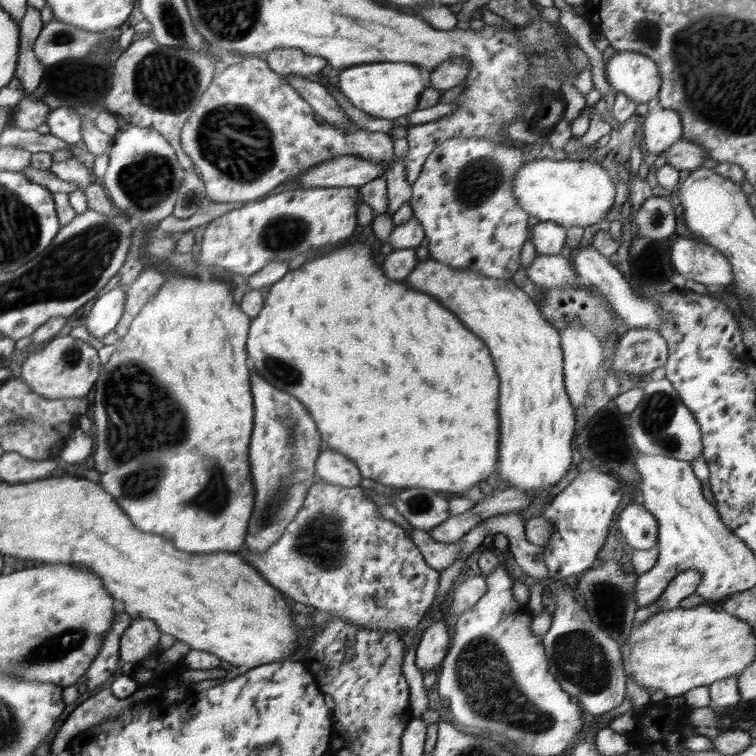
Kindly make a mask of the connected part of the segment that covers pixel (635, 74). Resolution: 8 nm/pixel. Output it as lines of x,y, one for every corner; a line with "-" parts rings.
618,51
604,69
608,83
614,86
616,92
623,92
635,102
650,102
660,90
658,66
643,54

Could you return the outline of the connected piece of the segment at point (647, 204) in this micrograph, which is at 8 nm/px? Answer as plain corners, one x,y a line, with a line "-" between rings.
661,196
647,198
631,212
636,235
660,242
676,235
676,215
670,200

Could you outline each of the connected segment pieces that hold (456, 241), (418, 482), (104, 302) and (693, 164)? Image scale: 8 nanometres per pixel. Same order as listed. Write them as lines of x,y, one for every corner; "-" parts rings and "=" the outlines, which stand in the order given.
457,136
450,140
445,140
440,146
437,146
433,152
426,158
422,165
418,178
411,184
412,185
412,198
409,200
413,208
413,215
417,222
421,224
425,232
425,237
428,238
428,250
434,261
443,262
455,269
468,269
477,273
482,273
484,276
490,278
517,278
517,271
522,268
521,266
521,252
524,243
529,239
530,227
528,220
531,214
528,214
523,208
517,205
517,200
511,190
511,182
513,176
524,166
528,159
524,159
524,151
520,147
510,144
502,144
501,142
493,142
485,138
462,138
=
352,244
344,246
336,252
330,252
322,258
316,258
304,264
298,270
290,270
278,282
270,286
262,310
251,319
247,336
247,356
250,369
258,372
266,382
284,390
308,408
310,416
314,418
322,440
328,448
342,452
359,468
363,478
371,478
380,486
394,486
394,488
411,489
422,487
434,491
444,491
452,494
464,493
476,484
481,484
496,470
499,451
498,424
498,394
499,376
494,370
490,352
486,344
476,338
470,330
454,318
446,308
434,302
430,296
408,290
404,284
388,280
380,266
374,264
372,252
366,244
=
122,287
114,288
98,298
86,317
88,332
102,340
116,328
122,316
126,302
126,291
=
681,138
663,150
659,156
666,158
666,163
677,168
683,174
698,169
709,158
702,146
698,146
687,139

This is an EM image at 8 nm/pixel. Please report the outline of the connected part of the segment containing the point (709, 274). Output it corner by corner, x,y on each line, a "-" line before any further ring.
677,236
670,248
676,270
688,280
700,284
716,284
723,288
733,282
731,263
716,248
702,241

